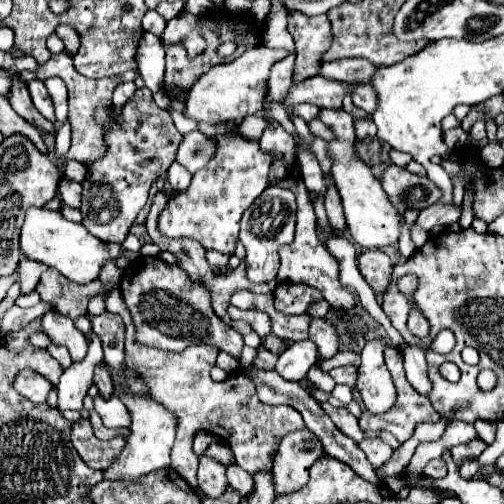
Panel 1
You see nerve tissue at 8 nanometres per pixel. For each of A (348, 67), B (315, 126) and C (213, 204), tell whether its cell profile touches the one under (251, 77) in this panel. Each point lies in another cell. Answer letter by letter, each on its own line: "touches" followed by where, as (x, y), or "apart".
A: apart
B: apart
C: touches (218, 122)

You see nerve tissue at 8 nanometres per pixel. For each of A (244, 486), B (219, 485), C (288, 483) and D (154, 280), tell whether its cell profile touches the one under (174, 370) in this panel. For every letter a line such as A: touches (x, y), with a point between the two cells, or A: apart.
A: touches (243, 469)
B: touches (196, 472)
C: touches (279, 445)
D: touches (152, 346)

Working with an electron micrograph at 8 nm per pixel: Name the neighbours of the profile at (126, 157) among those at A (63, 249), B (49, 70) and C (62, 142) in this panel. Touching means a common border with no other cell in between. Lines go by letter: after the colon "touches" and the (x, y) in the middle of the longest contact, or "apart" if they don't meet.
A: touches (93, 234)
B: touches (106, 145)
C: apart

